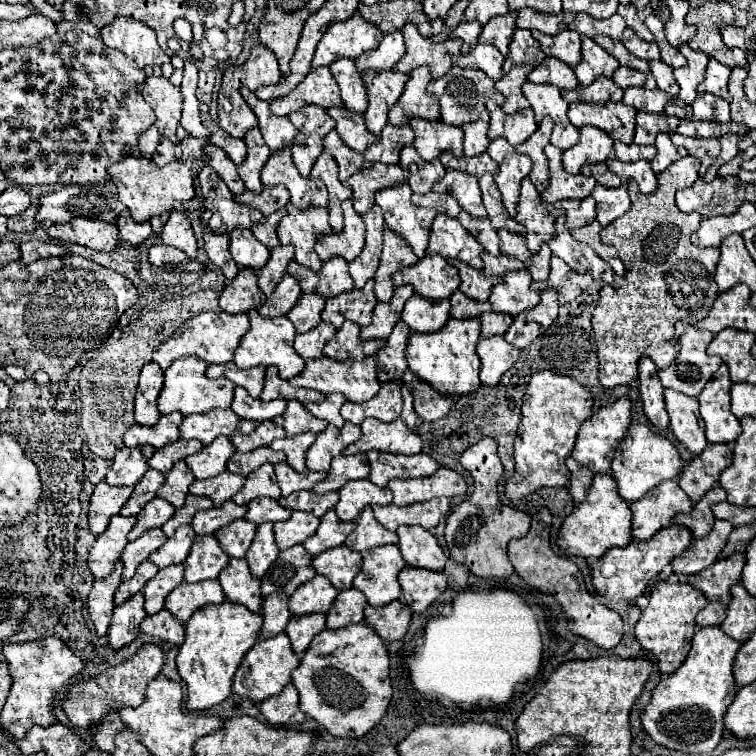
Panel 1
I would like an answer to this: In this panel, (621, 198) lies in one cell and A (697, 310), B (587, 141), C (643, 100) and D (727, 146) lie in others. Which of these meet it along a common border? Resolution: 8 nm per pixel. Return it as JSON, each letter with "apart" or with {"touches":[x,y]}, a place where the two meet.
{"A":{"touches":[625,211]},"B":"apart","C":"apart","D":"apart"}

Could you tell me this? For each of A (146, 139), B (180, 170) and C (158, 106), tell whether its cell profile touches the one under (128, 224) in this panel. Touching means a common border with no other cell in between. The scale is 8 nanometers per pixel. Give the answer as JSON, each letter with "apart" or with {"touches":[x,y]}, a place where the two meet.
{"A":"apart","B":{"touches":[134,219]},"C":"apart"}

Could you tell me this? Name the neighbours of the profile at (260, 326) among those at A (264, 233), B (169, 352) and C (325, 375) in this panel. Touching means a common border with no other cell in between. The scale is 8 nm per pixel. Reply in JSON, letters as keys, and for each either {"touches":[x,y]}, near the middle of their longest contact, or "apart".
{"A":"apart","B":{"touches":[242,336]},"C":{"touches":[299,373]}}

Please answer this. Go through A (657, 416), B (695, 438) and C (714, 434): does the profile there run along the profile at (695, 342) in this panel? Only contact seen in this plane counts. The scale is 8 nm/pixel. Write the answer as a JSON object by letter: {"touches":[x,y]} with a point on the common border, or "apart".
{"A":{"touches":[660,380]},"B":{"touches":[679,392]},"C":{"touches":[708,380]}}

